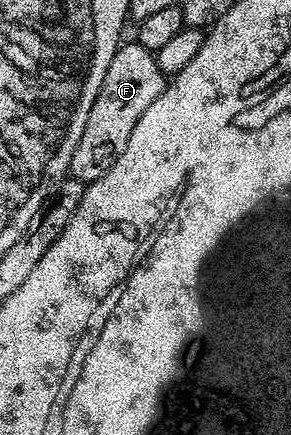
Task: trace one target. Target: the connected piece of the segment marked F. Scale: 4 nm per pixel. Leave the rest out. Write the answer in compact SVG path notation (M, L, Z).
M135 41L122 42L111 57L111 63L107 65L101 88L87 117L80 124L81 136L73 147L68 174L86 185L103 177L110 160L127 145L127 137L131 137L131 129L135 129L147 105L151 105L151 101L155 101L155 97L163 93L165 86L167 77L159 69L154 52Z

